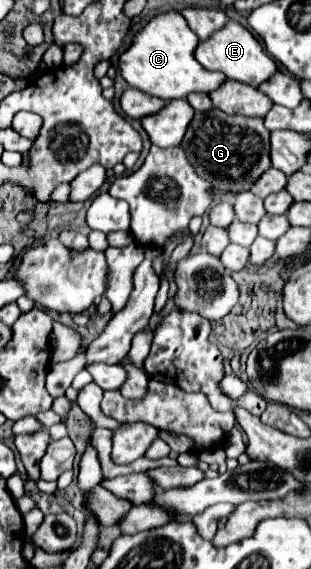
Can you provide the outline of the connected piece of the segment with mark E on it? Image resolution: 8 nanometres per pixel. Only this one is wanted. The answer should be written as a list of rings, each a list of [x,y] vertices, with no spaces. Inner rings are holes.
[[[228,22],[220,32],[216,32],[216,36],[212,36],[212,40],[200,42],[200,46],[196,48],[196,60],[206,70],[224,72],[228,78],[244,82],[244,84],[250,84],[254,88],[258,88],[272,74],[278,72],[278,66],[276,66],[274,58],[270,58],[268,52],[260,46],[260,42],[252,36],[252,32],[248,32],[238,22]]]

